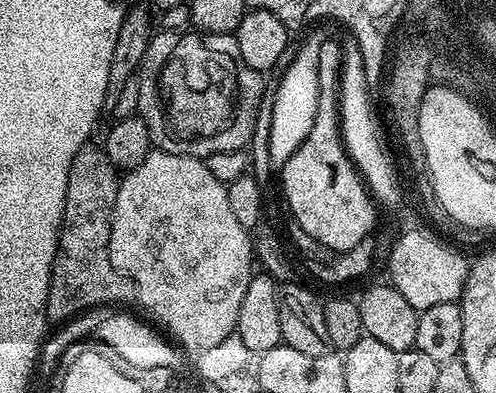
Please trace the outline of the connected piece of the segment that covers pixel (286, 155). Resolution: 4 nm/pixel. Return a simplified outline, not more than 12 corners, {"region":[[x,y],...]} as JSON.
{"region":[[313,29],[279,82],[268,142],[272,169],[298,150],[319,102]]}

